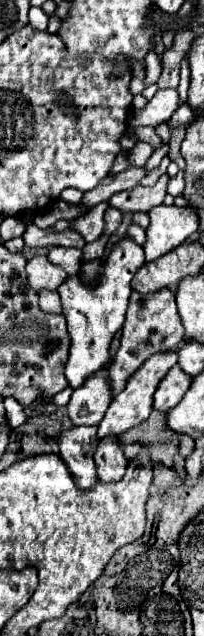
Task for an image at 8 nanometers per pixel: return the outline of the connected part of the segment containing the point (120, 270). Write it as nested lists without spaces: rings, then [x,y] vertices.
[[[122,238],[114,250],[110,252],[104,268],[102,268],[102,278],[96,288],[86,288],[84,284],[78,282],[78,278],[68,278],[66,284],[58,288],[62,306],[64,306],[64,316],[68,320],[68,332],[72,336],[72,346],[70,346],[70,358],[66,362],[66,380],[68,384],[76,390],[80,388],[86,378],[90,378],[94,372],[108,368],[110,364],[110,344],[114,340],[114,334],[122,328],[124,318],[126,318],[126,308],[128,308],[128,298],[132,294],[130,282],[140,266],[144,266],[144,250],[132,240],[132,238]]]

